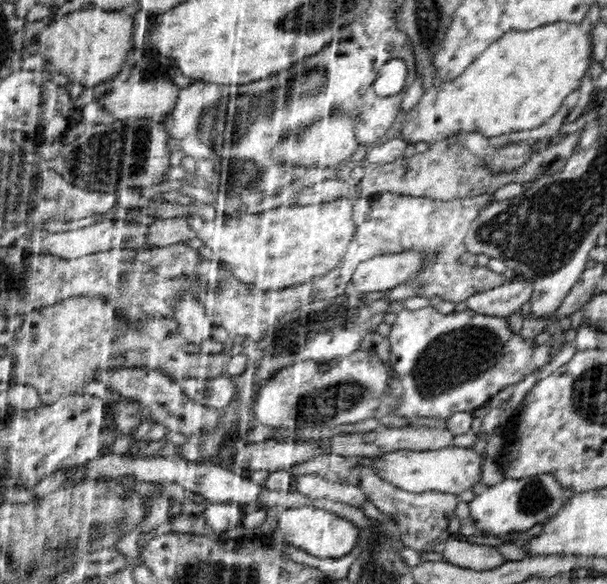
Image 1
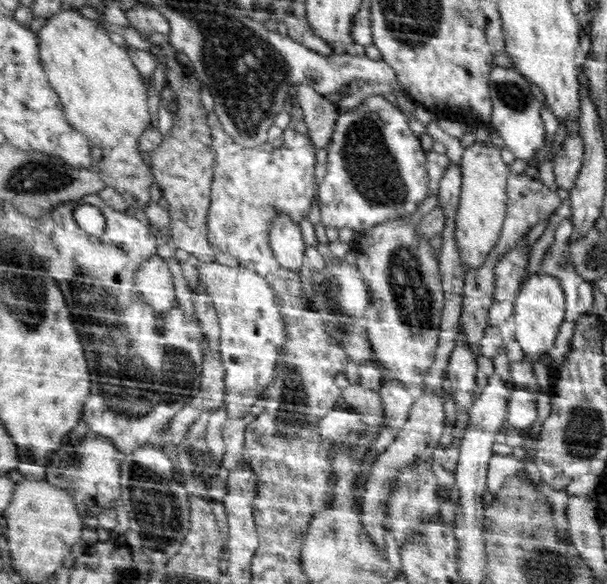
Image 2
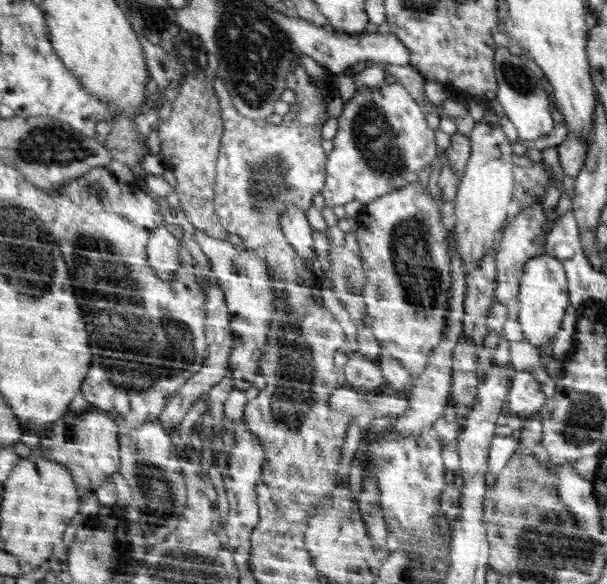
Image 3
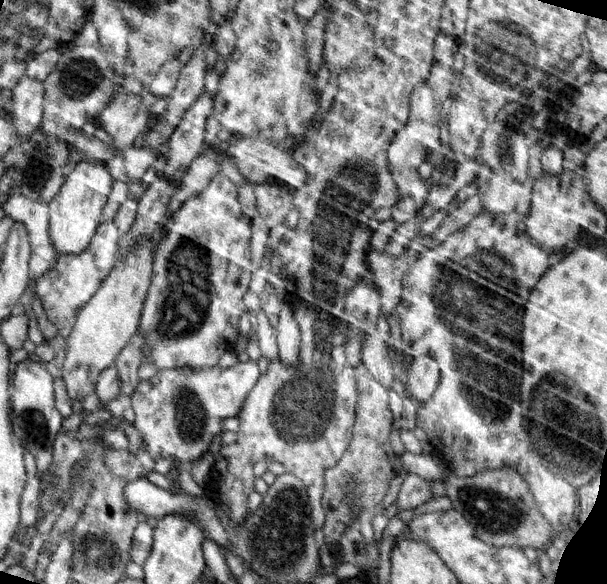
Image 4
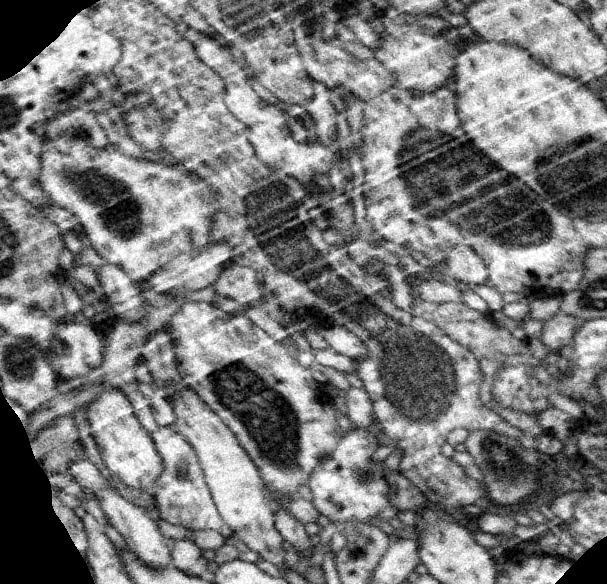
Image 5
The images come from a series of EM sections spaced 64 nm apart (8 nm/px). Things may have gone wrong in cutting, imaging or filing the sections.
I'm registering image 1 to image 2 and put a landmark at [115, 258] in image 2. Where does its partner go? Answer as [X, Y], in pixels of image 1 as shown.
[353, 105]

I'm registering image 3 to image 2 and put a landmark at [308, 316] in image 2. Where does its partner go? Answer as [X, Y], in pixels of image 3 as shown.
[312, 293]

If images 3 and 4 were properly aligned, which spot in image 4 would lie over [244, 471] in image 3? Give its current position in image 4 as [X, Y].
[415, 140]

